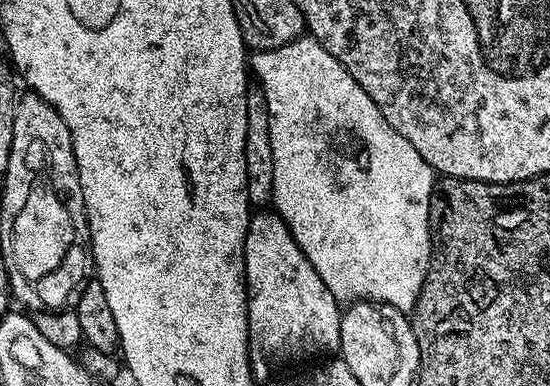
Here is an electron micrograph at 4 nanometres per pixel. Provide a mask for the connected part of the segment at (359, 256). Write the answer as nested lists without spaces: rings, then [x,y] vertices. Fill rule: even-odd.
[[[304,34],[272,50],[255,51],[250,60],[253,64],[253,75],[255,72],[262,84],[260,92],[266,103],[269,116],[270,146],[274,162],[273,211],[286,223],[296,246],[300,246],[300,250],[306,255],[308,262],[312,262],[316,274],[320,274],[320,278],[324,278],[324,286],[328,286],[328,290],[332,290],[334,296],[339,298],[354,296],[350,298],[365,298],[371,302],[383,300],[384,303],[409,313],[413,309],[414,303],[418,301],[418,295],[424,286],[426,267],[430,265],[430,242],[432,239],[430,199],[436,183],[434,169],[428,166],[428,162],[424,162],[424,158],[420,158],[416,146],[412,146],[412,142],[408,142],[408,138],[404,138],[404,134],[396,134],[396,130],[392,130],[392,126],[388,126],[388,122],[384,118],[384,114],[380,114],[376,102],[372,102],[372,98],[368,98],[368,94],[364,94],[360,84],[344,70],[343,64],[324,50],[313,36]]]

